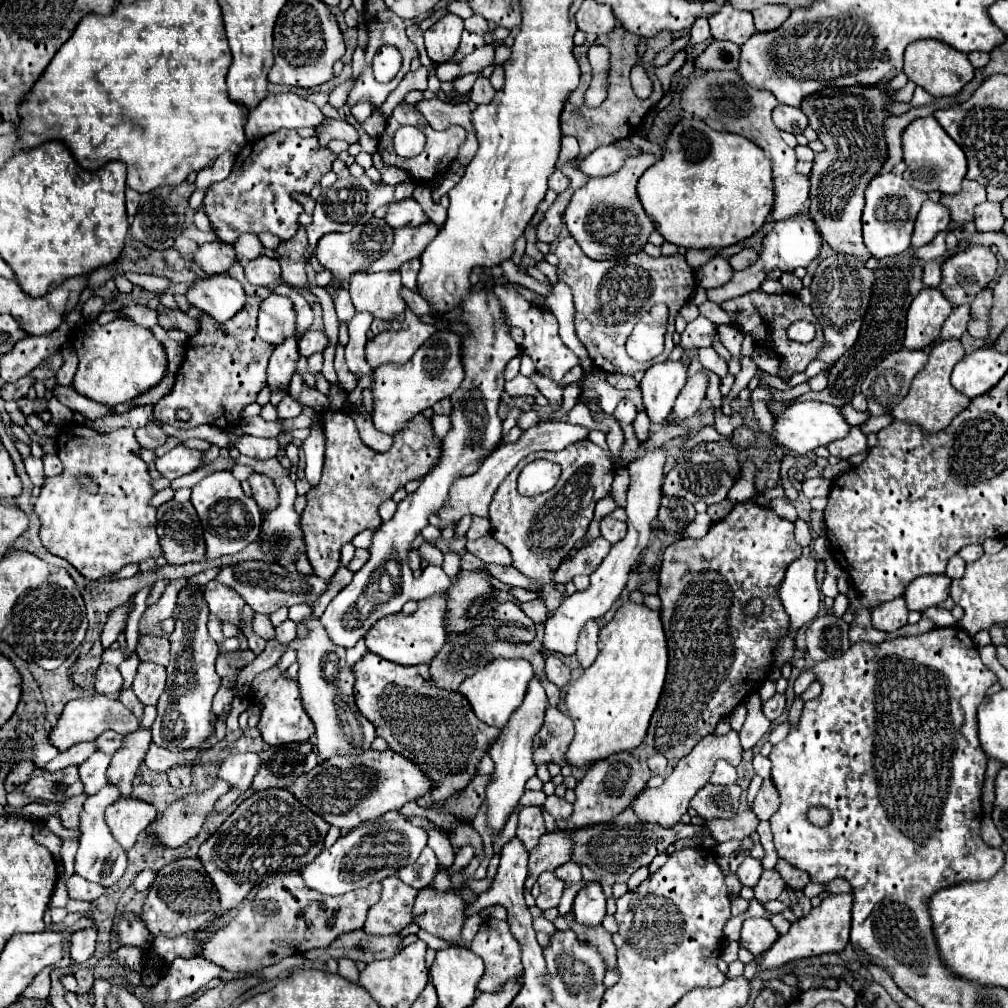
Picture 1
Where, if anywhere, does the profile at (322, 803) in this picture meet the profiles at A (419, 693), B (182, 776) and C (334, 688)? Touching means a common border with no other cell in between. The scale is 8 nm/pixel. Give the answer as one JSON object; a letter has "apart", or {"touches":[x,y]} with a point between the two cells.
{"A":{"touches":[418,766]},"B":"apart","C":{"touches":[346,754]}}

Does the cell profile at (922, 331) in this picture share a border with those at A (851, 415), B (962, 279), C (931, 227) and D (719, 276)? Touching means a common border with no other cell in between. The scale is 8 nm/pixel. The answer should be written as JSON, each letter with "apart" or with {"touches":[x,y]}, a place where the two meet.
{"A":"apart","B":{"touches":[945,296]},"C":"apart","D":"apart"}

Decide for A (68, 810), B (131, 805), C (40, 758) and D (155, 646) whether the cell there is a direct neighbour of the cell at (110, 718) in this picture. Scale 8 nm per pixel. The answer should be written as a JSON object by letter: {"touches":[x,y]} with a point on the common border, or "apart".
{"A":"apart","B":"apart","C":{"touches":[54,746]},"D":"apart"}

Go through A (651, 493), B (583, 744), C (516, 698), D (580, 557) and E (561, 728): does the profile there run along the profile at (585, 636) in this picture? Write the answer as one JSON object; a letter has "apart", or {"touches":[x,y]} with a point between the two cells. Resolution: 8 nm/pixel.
{"A":{"touches":[580,629]},"B":{"touches":[597,649]},"C":"apart","D":"apart","E":"apart"}

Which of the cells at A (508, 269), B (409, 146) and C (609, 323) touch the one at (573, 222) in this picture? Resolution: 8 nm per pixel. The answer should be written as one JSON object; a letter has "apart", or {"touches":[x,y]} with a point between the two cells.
{"A":"apart","B":"apart","C":{"touches":[598,259]}}

